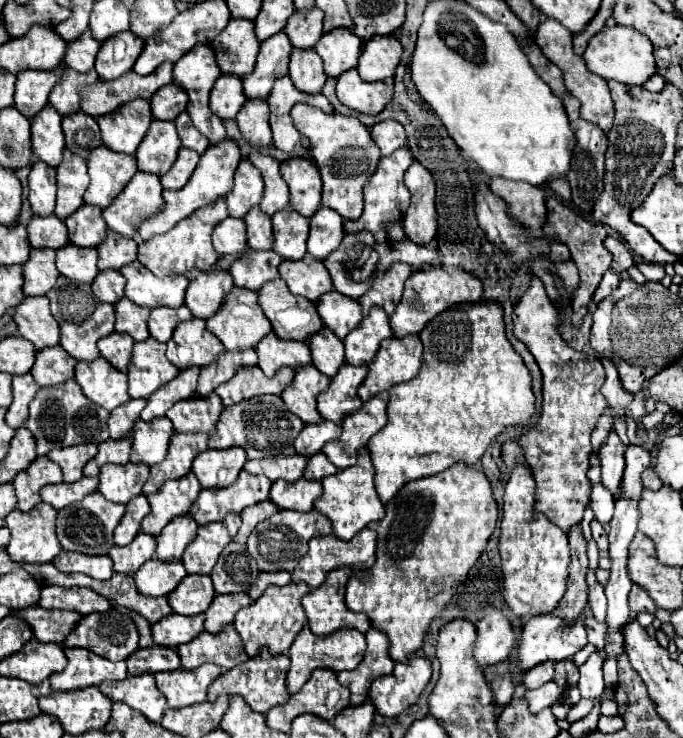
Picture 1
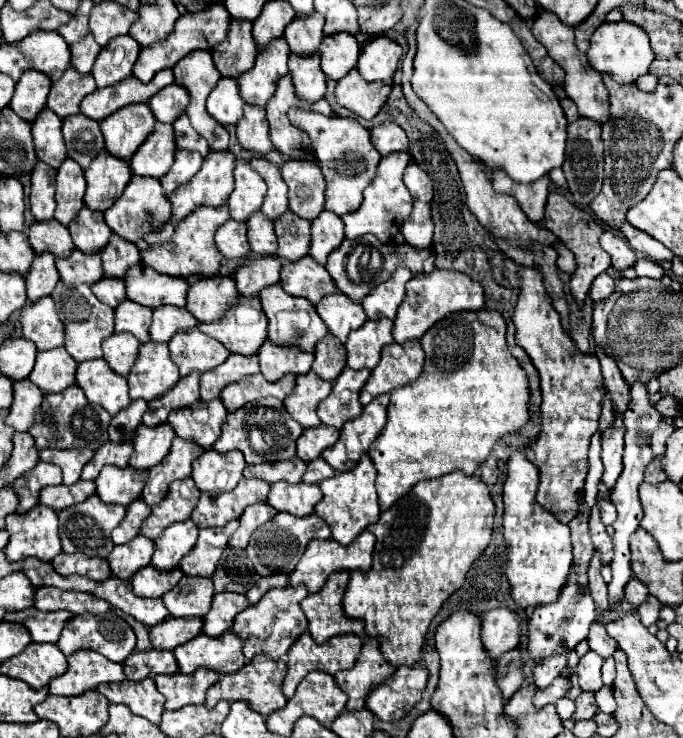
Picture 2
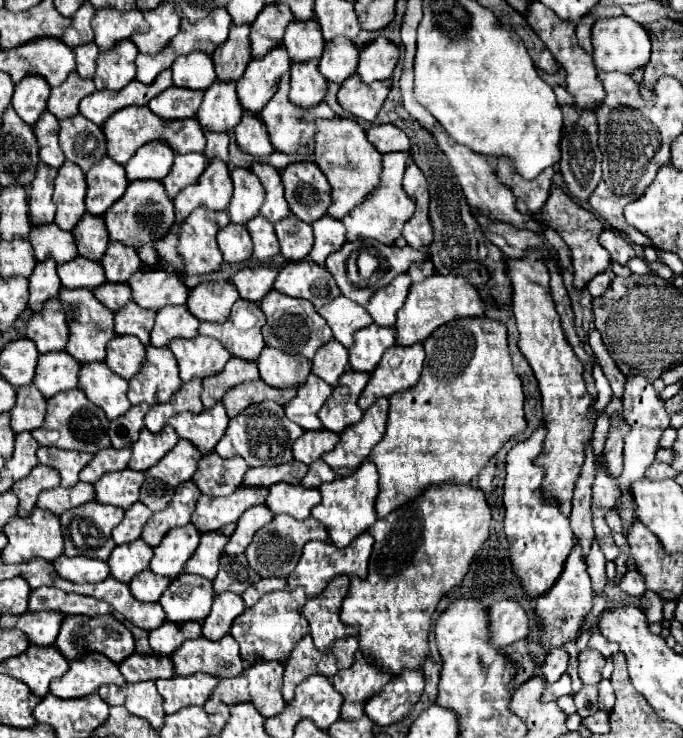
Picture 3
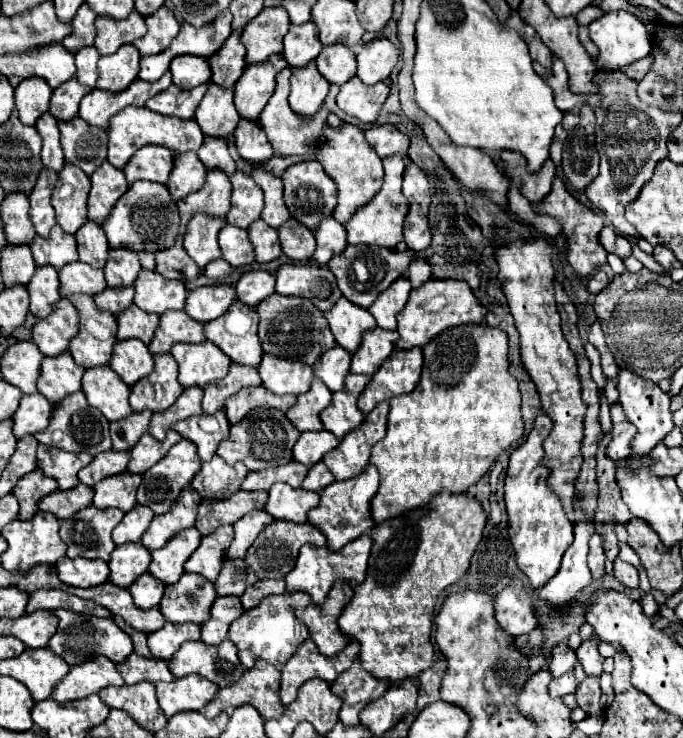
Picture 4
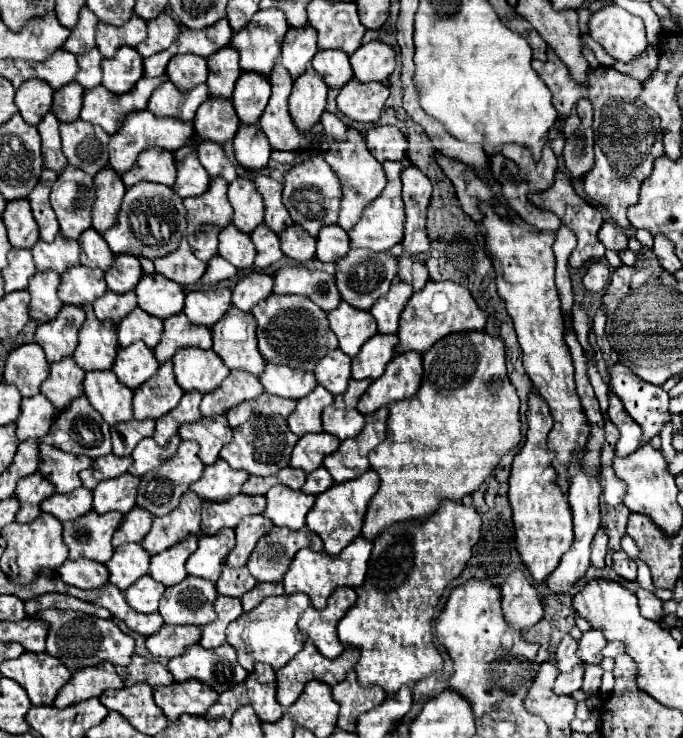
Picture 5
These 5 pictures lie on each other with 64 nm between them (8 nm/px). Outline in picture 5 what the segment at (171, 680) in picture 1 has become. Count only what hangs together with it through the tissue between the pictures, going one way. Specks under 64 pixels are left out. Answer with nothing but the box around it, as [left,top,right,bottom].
[154,680,218,722]

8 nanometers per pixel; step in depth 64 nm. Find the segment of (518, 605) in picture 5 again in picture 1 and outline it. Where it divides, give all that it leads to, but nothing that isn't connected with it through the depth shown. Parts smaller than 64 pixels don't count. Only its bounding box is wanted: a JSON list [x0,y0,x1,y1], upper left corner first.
[474,610,516,668]

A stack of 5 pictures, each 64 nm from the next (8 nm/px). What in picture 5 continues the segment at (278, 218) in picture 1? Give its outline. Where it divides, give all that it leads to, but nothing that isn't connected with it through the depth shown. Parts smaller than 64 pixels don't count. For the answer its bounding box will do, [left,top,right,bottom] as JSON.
[280,224,316,262]

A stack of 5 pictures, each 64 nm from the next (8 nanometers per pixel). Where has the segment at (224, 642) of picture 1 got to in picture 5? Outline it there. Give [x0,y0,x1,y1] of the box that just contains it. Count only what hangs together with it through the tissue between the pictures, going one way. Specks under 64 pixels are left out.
[168,644,248,692]

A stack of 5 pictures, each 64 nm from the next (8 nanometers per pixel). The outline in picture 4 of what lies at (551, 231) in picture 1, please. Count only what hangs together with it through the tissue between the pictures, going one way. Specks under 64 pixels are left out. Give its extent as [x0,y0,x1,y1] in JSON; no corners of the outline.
[532,178,608,276]

